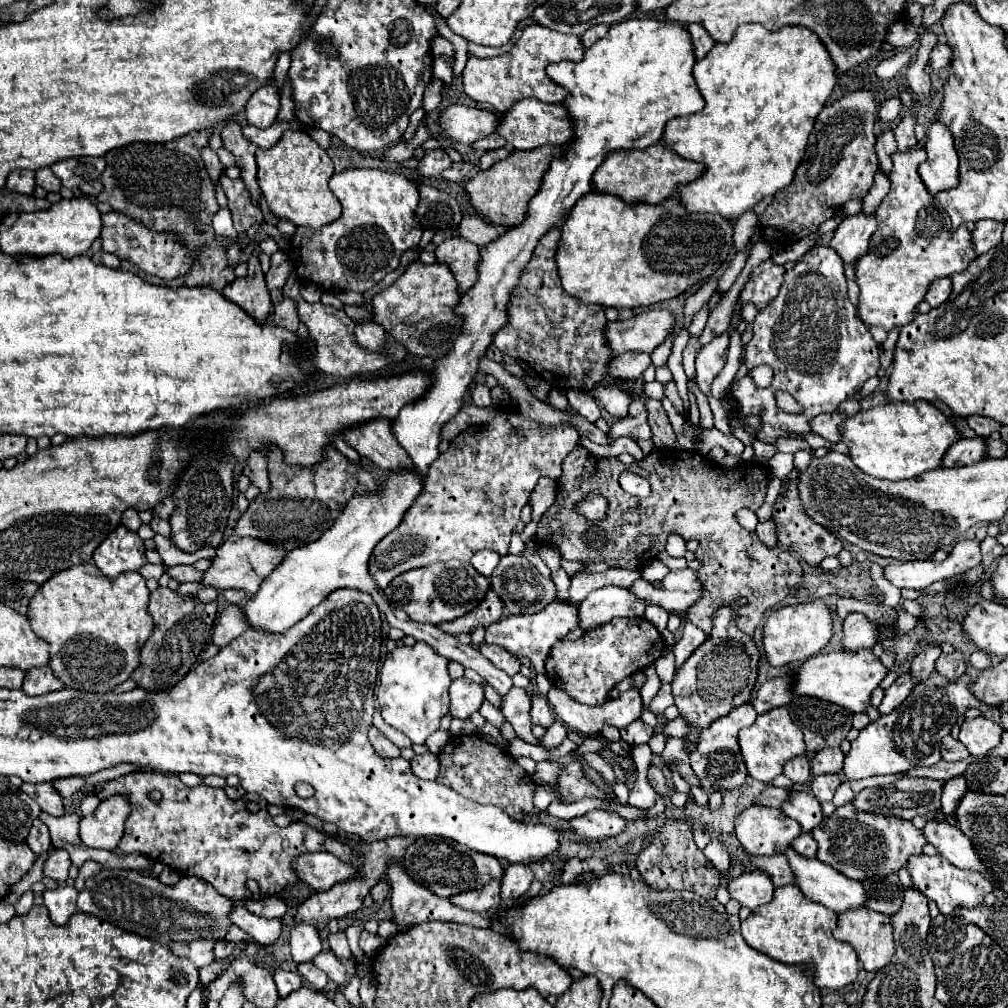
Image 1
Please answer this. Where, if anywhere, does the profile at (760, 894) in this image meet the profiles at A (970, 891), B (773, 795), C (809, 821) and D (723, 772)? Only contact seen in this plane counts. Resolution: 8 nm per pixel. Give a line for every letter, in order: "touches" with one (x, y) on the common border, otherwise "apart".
A: apart
B: apart
C: apart
D: apart

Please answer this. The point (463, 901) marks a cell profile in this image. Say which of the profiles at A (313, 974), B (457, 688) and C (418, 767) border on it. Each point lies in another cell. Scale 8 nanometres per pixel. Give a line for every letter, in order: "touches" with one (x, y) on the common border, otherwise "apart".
A: apart
B: apart
C: apart

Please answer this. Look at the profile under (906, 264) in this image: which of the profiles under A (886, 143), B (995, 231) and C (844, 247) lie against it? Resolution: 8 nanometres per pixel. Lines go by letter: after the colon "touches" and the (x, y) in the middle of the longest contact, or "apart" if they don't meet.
A: touches (892, 163)
B: touches (973, 244)
C: touches (869, 240)

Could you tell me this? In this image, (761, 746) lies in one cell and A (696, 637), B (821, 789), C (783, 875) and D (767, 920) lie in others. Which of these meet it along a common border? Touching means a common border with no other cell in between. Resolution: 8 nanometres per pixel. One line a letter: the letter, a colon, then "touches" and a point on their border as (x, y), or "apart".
A: apart
B: apart
C: apart
D: apart

